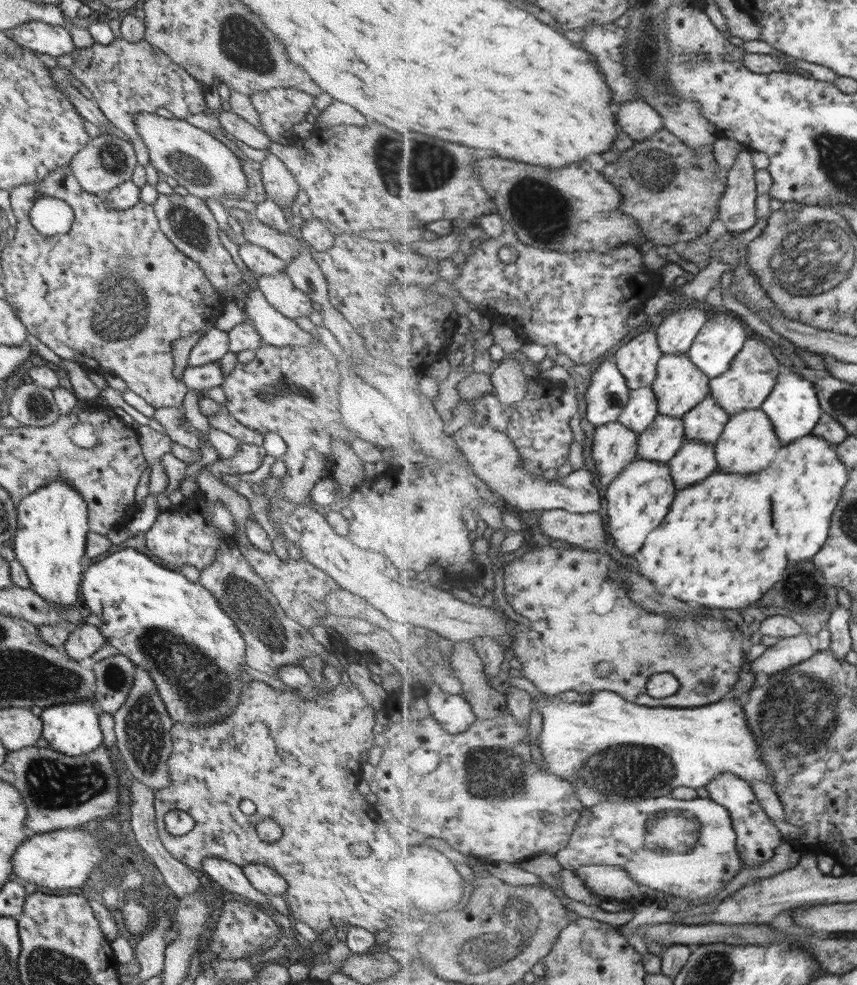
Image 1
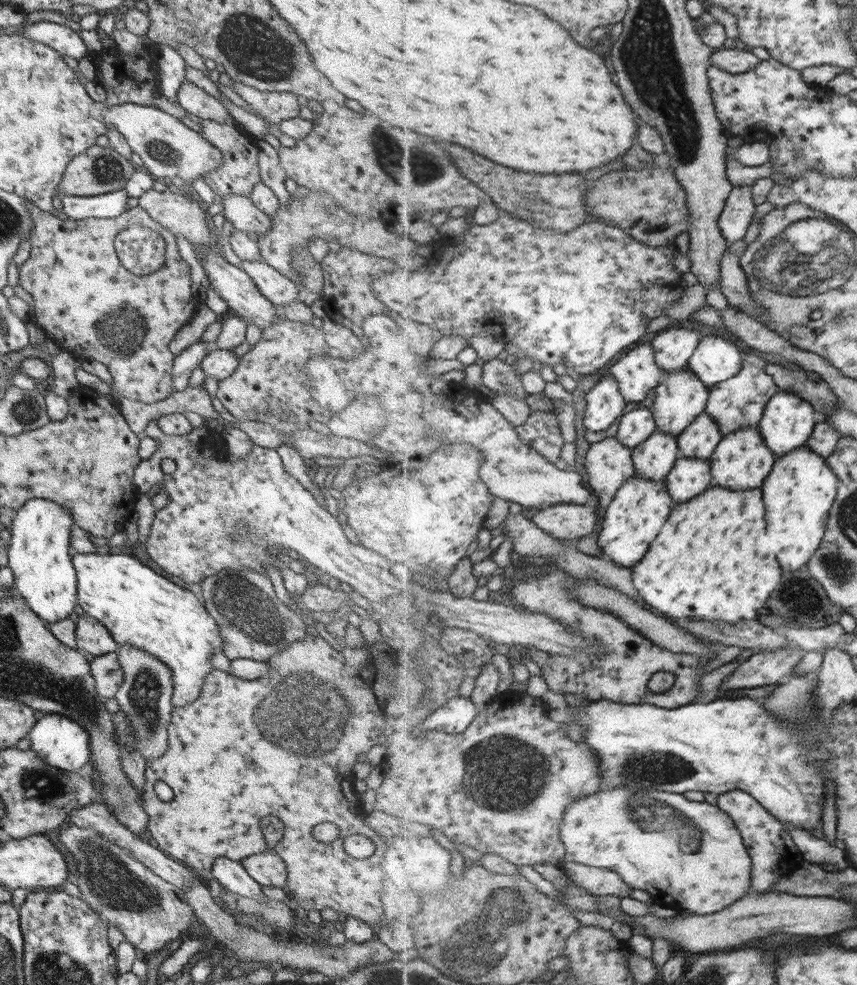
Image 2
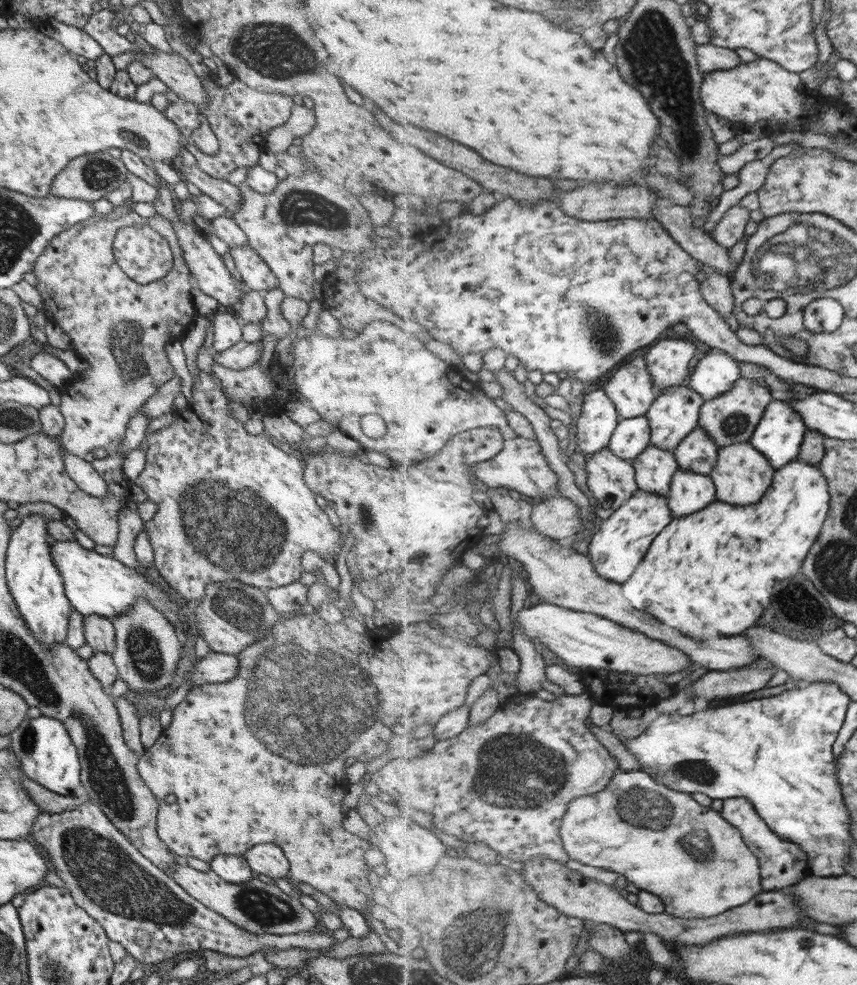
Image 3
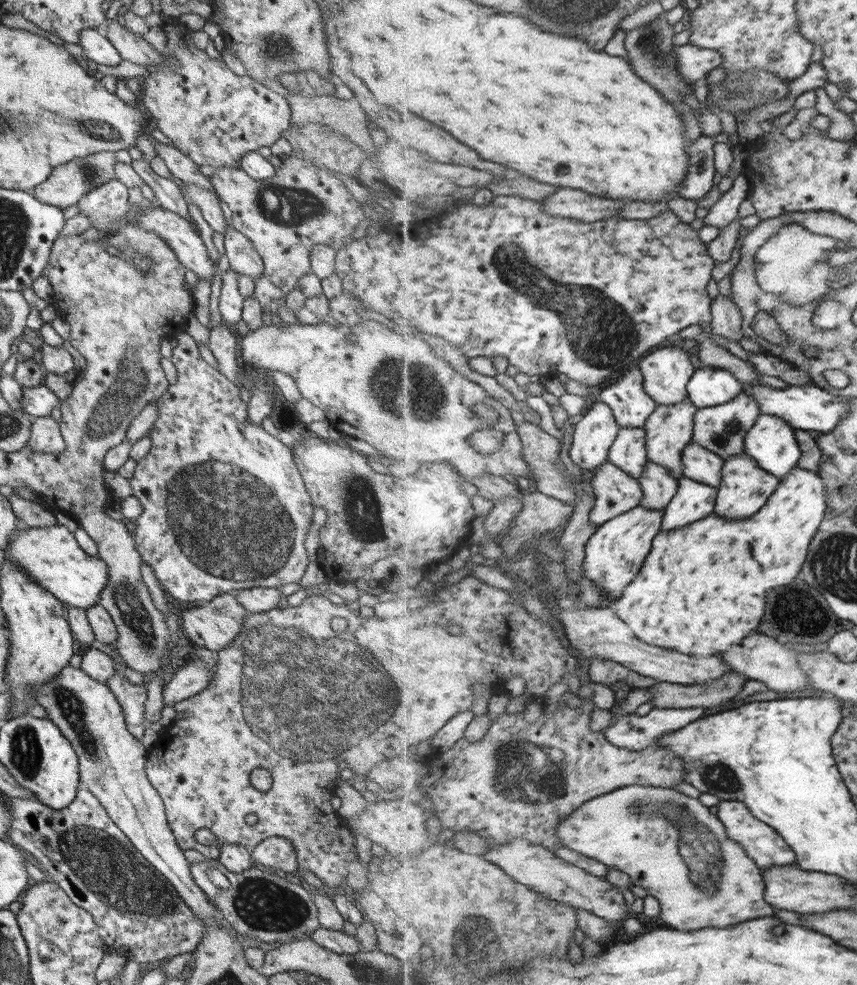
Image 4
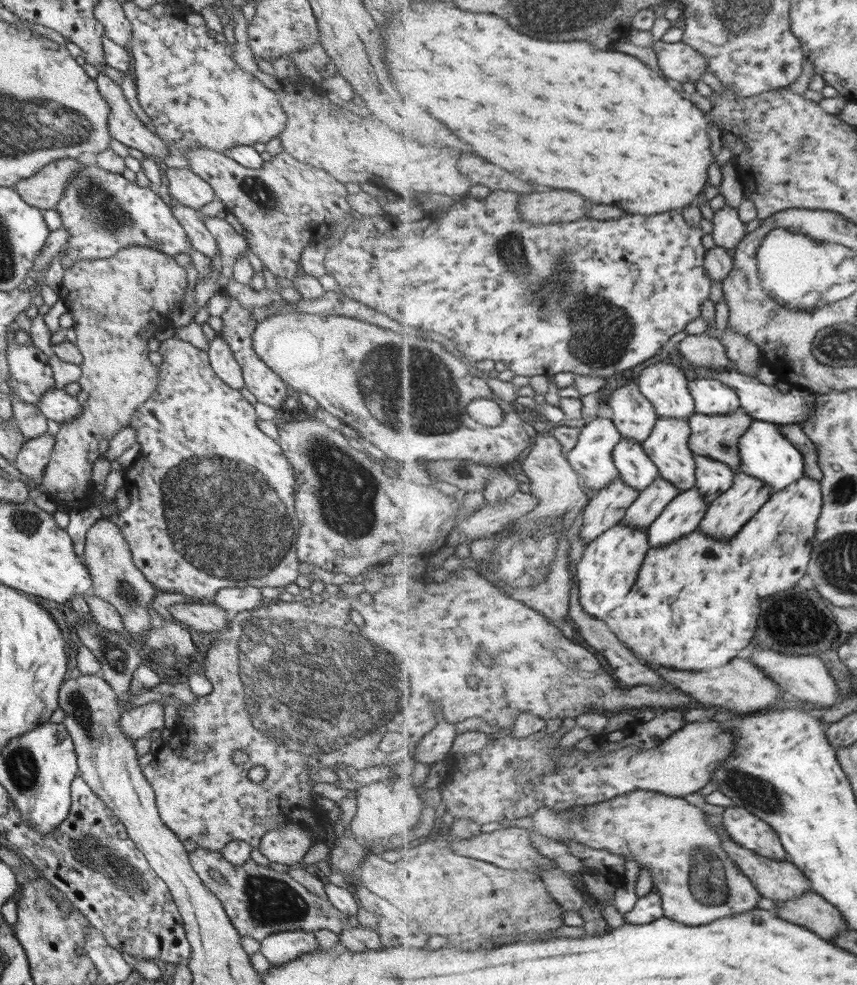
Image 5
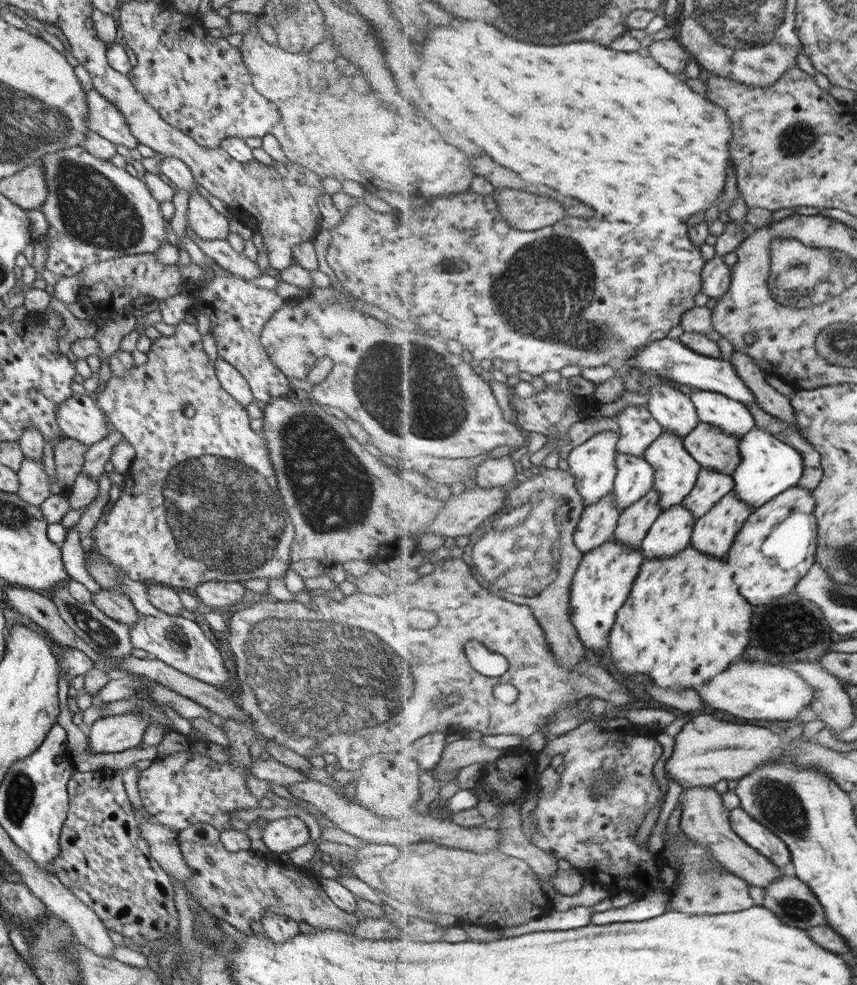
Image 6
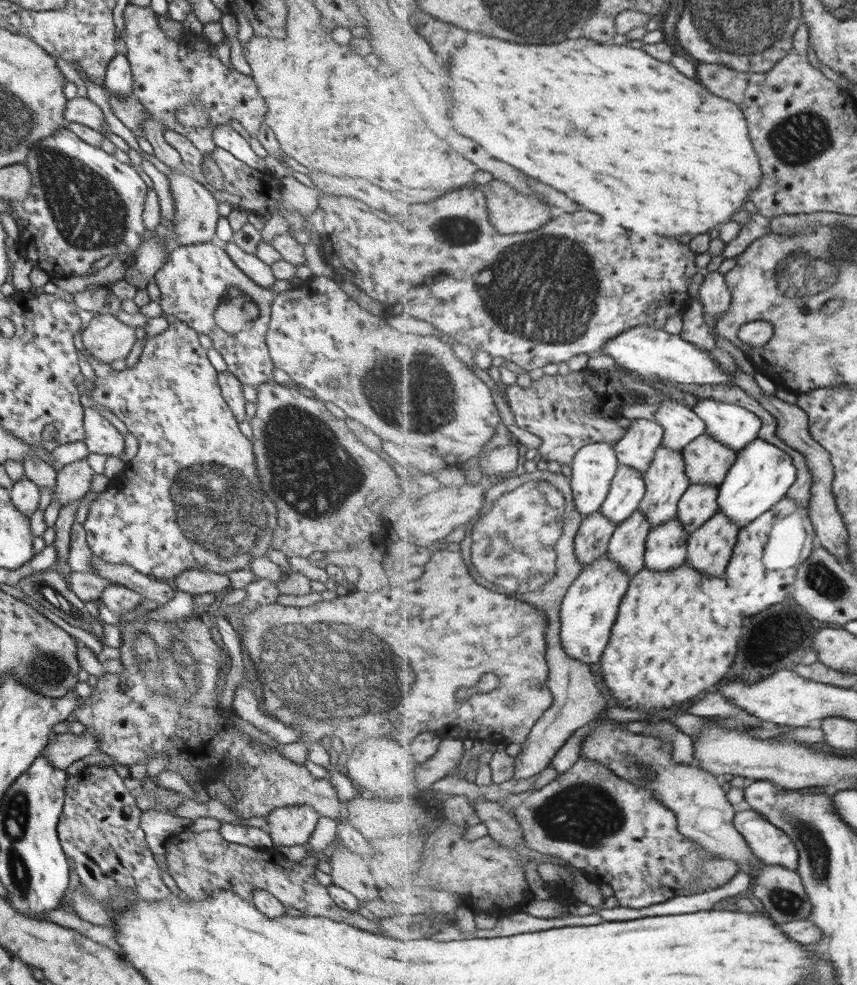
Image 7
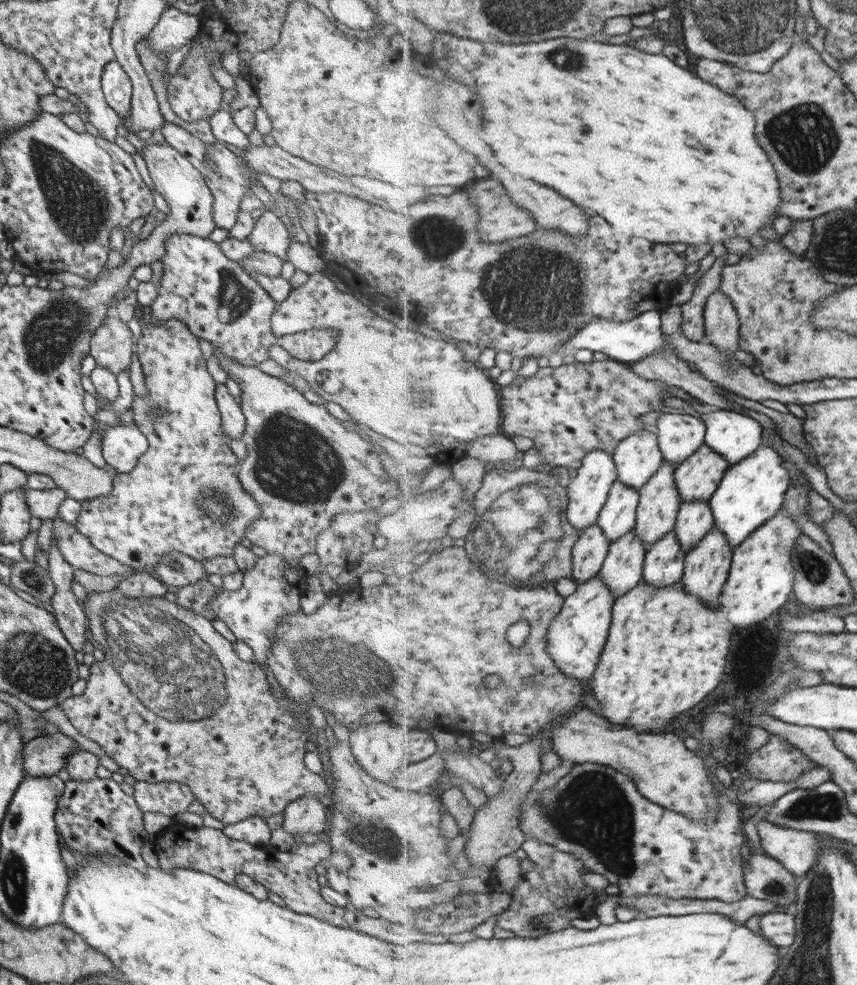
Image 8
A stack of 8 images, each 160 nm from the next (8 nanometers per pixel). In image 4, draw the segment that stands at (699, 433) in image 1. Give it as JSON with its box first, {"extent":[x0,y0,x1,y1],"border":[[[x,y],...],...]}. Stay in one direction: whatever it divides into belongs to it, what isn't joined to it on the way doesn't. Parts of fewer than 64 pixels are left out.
{"extent":[684,443,725,488],"border":[[[699,443],[684,450],[684,476],[719,488],[723,478],[725,459]]]}

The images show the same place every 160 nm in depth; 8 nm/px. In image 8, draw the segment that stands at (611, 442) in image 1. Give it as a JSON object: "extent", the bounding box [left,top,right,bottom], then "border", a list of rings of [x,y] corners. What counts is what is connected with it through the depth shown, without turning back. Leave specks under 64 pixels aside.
{"extent":[572,524,611,584],"border":[[[598,524],[581,532],[572,550],[572,580],[583,584],[599,575],[611,544],[610,538]]]}

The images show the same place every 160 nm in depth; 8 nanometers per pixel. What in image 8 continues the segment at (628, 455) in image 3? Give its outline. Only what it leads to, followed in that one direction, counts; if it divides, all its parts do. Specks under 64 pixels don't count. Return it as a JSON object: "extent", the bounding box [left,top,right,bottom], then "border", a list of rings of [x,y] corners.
{"extent":[597,480,640,542],"border":[[[619,480],[612,486],[608,501],[601,509],[597,522],[611,542],[636,528],[640,493],[635,487],[627,486]]]}

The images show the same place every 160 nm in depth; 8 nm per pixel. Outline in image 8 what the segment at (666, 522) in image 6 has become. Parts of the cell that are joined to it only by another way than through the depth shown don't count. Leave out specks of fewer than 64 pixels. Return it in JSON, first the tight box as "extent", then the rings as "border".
{"extent":[644,530,686,587],"border":[[[676,530],[660,538],[648,548],[644,560],[644,580],[650,585],[666,587],[684,577],[686,552]]]}

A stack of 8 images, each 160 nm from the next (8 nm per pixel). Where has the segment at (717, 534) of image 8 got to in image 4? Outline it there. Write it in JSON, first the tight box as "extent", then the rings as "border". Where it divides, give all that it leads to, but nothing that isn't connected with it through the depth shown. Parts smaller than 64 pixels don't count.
{"extent":[715,452,781,518],"border":[[[743,452],[729,457],[725,460],[715,513],[727,518],[751,518],[753,514],[757,514],[764,508],[780,484],[781,479],[777,475],[771,474],[759,466],[758,462],[749,454]]]}

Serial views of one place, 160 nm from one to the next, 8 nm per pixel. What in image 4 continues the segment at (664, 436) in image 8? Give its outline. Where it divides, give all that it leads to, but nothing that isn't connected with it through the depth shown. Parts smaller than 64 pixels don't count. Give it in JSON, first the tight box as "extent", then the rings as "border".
{"extent":[639,346,696,406],"border":[[[665,346],[642,358],[639,368],[644,372],[644,387],[657,401],[658,406],[681,404],[688,396],[688,382],[696,372],[691,356],[682,347]]]}

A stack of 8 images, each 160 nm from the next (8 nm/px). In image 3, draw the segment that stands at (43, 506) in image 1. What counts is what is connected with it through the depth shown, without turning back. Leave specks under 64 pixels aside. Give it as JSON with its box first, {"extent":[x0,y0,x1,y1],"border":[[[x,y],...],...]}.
{"extent":[4,514,72,647],"border":[[[30,514],[14,522],[4,558],[5,580],[15,608],[43,647],[65,642],[68,617],[72,611],[65,598],[63,579],[50,553],[52,541],[48,536],[46,518]]]}

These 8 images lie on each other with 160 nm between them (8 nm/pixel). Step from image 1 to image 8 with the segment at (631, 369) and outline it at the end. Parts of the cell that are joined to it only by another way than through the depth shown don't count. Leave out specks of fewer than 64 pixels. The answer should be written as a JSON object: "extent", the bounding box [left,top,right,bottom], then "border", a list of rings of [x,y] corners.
{"extent":[613,429,665,491],"border":[[[655,429],[642,430],[625,438],[617,445],[613,458],[619,471],[618,480],[639,491],[665,461]]]}

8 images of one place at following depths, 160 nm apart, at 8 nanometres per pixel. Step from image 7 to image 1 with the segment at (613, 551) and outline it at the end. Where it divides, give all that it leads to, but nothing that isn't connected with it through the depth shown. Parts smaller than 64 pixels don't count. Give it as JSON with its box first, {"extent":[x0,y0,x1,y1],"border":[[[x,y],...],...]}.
{"extent":[640,413,686,464],"border":[[[659,413],[648,430],[640,434],[641,459],[668,464],[686,440],[684,419]]]}

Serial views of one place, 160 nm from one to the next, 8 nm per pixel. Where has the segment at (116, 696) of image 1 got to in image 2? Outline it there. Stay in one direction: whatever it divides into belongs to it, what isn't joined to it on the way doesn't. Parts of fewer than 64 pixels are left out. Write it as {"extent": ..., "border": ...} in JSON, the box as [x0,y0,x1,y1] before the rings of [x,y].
{"extent":[88,652,121,701],"border":[[[115,652],[93,657],[88,666],[94,681],[95,692],[103,701],[114,698],[115,691],[121,684],[121,668],[117,664]]]}

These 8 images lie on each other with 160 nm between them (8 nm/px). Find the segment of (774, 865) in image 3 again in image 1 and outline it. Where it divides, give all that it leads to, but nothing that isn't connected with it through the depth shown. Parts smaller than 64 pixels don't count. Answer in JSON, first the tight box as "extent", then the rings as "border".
{"extent":[706,773,784,866],"border":[[[723,773],[717,775],[706,786],[708,796],[715,802],[721,803],[732,815],[733,824],[738,834],[737,846],[743,860],[743,866],[759,866],[765,864],[775,856],[775,848],[784,842],[779,828],[771,822],[771,817],[757,798],[753,788],[749,787],[749,782],[733,773]]]}

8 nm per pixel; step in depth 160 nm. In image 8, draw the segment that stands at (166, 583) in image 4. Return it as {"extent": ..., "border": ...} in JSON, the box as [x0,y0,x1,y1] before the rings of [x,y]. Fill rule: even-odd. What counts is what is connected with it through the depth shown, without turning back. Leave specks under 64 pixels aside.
{"extent":[75,306,260,570],"border":[[[135,306],[133,311],[133,315],[138,316],[138,322],[141,326],[141,336],[137,340],[134,340],[134,344],[136,346],[136,356],[142,372],[143,384],[146,388],[146,395],[144,396],[145,398],[133,396],[133,402],[129,410],[131,410],[131,424],[137,427],[137,430],[146,438],[148,444],[147,450],[141,454],[137,459],[136,465],[129,472],[121,474],[116,473],[113,476],[112,487],[107,496],[104,498],[95,497],[93,501],[87,499],[80,502],[80,510],[77,515],[75,528],[85,536],[85,538],[89,539],[93,548],[118,560],[125,566],[130,566],[134,570],[153,570],[154,564],[157,564],[161,560],[161,557],[169,552],[180,552],[200,563],[204,560],[215,558],[216,556],[232,556],[233,546],[239,544],[239,540],[244,536],[245,529],[260,515],[260,508],[249,494],[241,488],[241,485],[237,480],[235,474],[237,457],[235,457],[235,454],[231,451],[229,444],[225,443],[226,436],[220,425],[221,415],[219,410],[217,410],[216,402],[214,400],[214,388],[216,387],[216,384],[213,382],[213,379],[211,379],[211,375],[207,373],[207,369],[205,369],[206,360],[203,359],[201,351],[199,351],[199,343],[197,343],[198,338],[193,336],[186,325],[179,322],[177,319],[169,319],[156,325],[156,323],[149,322],[149,316],[147,315],[148,309],[145,306]],[[159,407],[167,410],[167,416],[163,416],[163,418],[159,418],[159,420],[151,421],[148,417],[147,409]]]}

